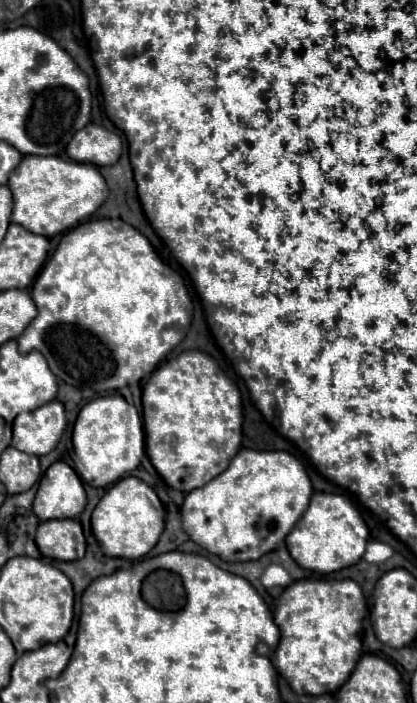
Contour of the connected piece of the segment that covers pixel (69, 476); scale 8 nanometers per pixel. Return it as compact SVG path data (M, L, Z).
M54 462L42 476L38 484L38 492L34 498L34 514L40 520L52 518L78 518L86 506L86 492L78 474L66 462Z

